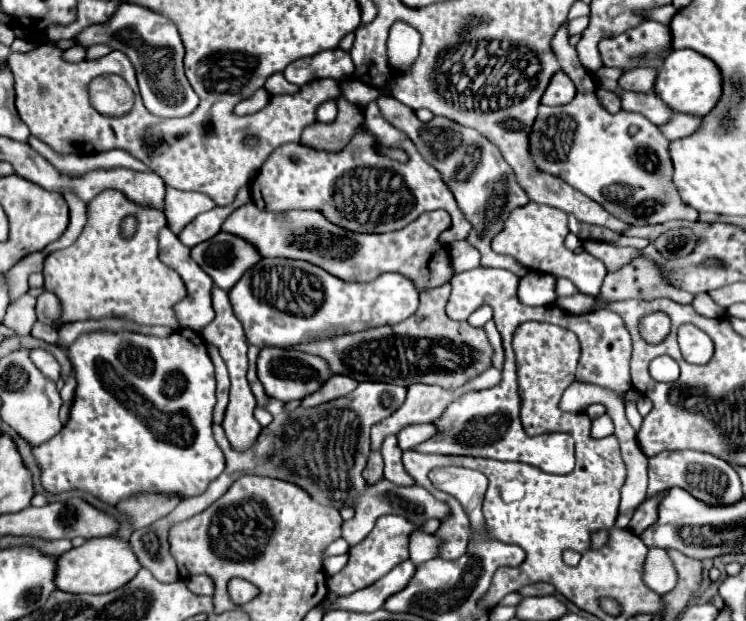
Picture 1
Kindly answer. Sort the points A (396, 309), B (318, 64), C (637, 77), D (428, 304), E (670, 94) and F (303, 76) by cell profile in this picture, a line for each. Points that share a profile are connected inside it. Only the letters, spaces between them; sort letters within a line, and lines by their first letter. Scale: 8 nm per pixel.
A
B F
C
D
E

